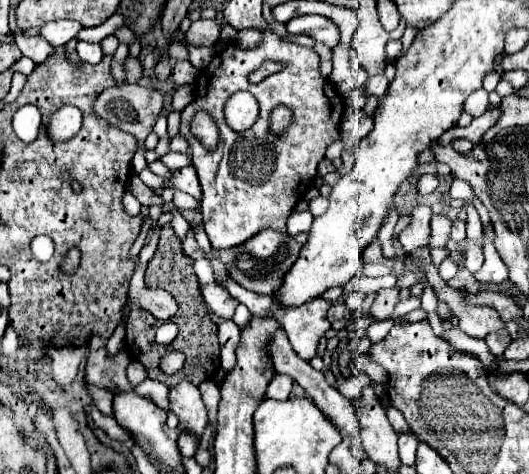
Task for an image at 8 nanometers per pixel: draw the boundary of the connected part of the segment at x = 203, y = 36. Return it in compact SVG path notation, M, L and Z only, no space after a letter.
M199 19L191 23L185 33L185 43L193 47L211 47L219 39L219 25L213 19Z

